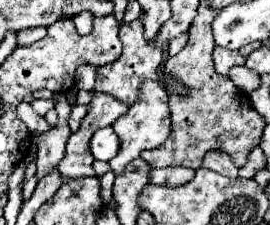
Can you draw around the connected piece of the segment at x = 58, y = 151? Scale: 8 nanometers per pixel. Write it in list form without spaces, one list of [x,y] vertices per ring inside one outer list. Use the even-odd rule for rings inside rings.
[[[59,97],[59,103],[57,103],[57,123],[53,125],[51,131],[43,133],[39,139],[37,139],[37,171],[35,171],[35,177],[37,181],[41,181],[51,169],[55,169],[63,155],[65,155],[65,143],[67,143],[67,137],[71,135],[71,129],[67,125],[67,117],[69,117],[69,105],[65,103],[65,97]]]

